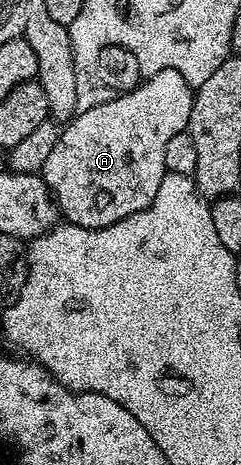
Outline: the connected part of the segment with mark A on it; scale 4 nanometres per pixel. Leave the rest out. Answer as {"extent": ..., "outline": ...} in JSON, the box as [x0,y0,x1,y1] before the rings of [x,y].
{"extent":[43,69,193,229],"outline":[[[159,69],[152,74],[154,77],[142,80],[136,89],[130,89],[127,93],[114,96],[114,101],[105,101],[102,105],[93,105],[86,113],[78,112],[76,116],[68,122],[66,129],[60,130],[55,147],[51,151],[51,155],[47,155],[43,166],[43,180],[52,196],[55,198],[55,205],[58,210],[65,212],[64,220],[71,225],[79,225],[83,229],[102,229],[108,225],[113,225],[117,221],[124,221],[126,217],[131,217],[135,213],[146,209],[155,199],[155,195],[161,186],[161,179],[165,176],[167,170],[165,160],[163,159],[163,151],[167,147],[167,139],[171,139],[171,135],[182,132],[189,124],[189,116],[193,110],[193,93],[187,88],[184,79],[180,73],[173,69]]]}

